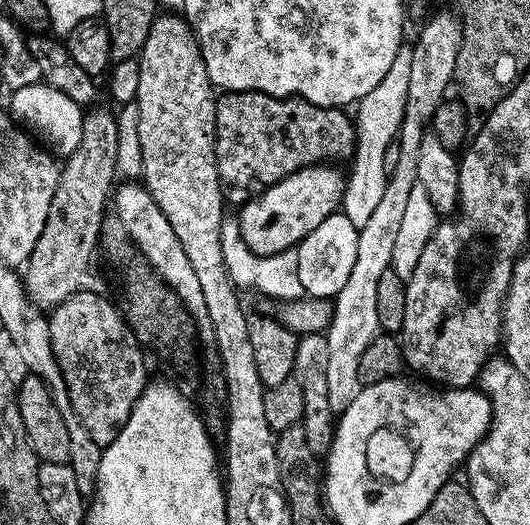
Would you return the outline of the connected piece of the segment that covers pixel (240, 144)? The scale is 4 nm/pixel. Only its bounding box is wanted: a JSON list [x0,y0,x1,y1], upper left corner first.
[216,90,356,204]

